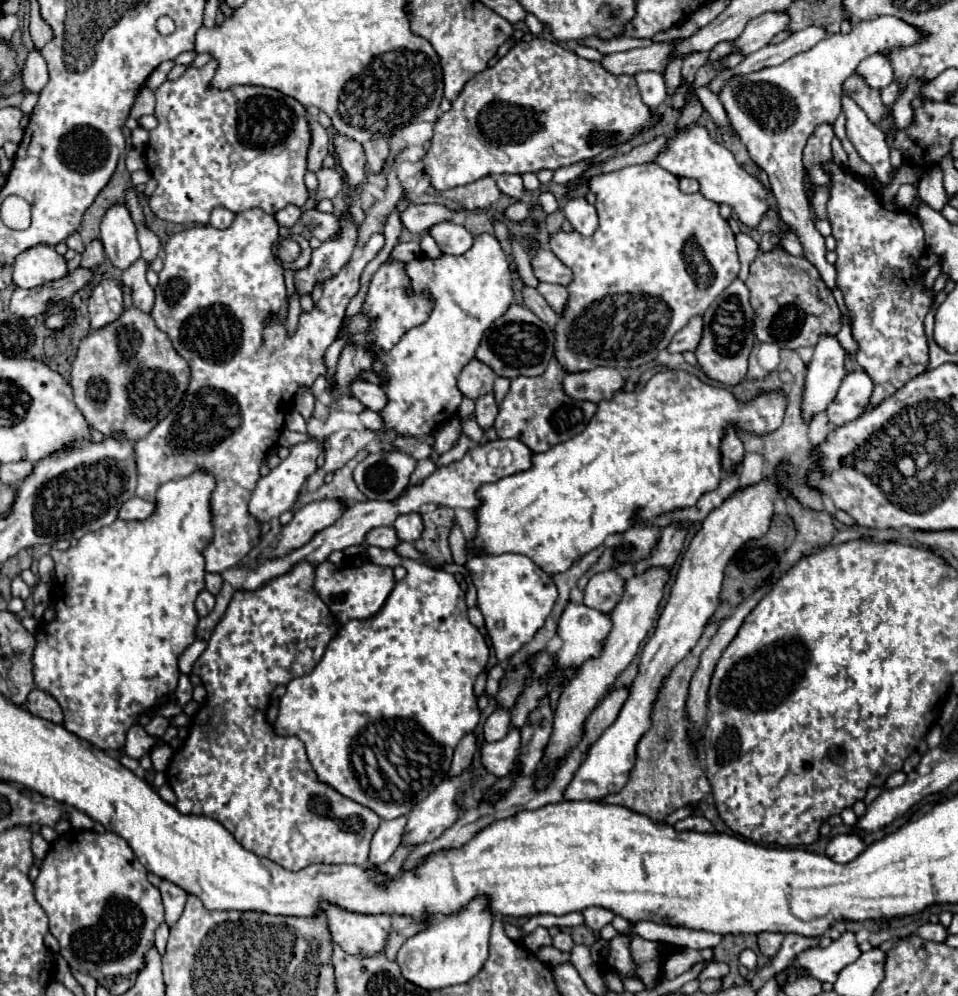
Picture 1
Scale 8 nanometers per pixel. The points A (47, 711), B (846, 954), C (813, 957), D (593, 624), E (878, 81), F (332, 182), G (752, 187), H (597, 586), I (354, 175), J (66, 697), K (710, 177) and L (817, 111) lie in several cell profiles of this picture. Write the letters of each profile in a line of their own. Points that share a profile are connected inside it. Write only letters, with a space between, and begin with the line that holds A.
A
B C
D
E
F
G K
H
I
J
L

